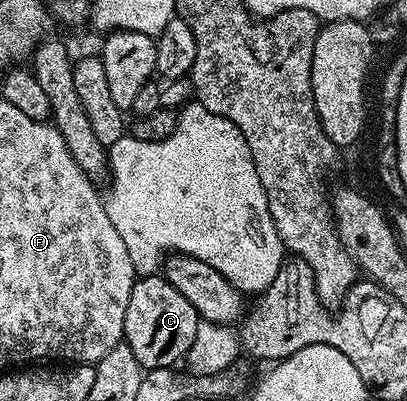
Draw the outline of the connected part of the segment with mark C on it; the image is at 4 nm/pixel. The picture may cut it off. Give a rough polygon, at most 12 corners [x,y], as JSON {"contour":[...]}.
{"contour":[[163,274],[137,278],[123,342],[175,368],[202,320]]}

